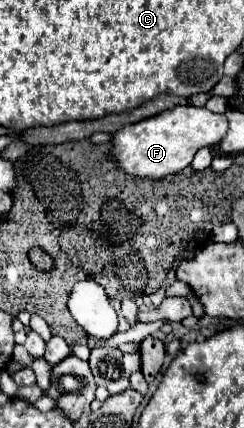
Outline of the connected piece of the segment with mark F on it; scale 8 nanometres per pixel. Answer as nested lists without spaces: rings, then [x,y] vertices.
[[[176,105],[174,109],[162,111],[160,115],[126,125],[112,133],[110,159],[130,175],[164,179],[188,167],[200,147],[216,145],[226,135],[226,129],[228,121],[224,115],[210,113],[206,107]]]

